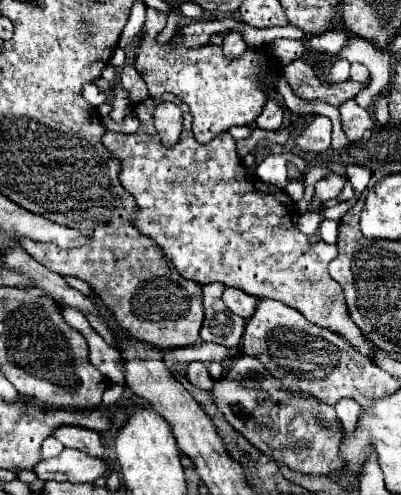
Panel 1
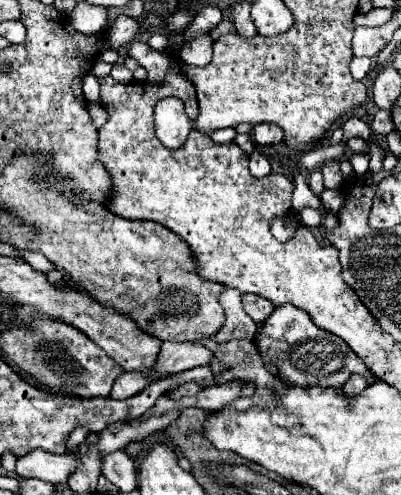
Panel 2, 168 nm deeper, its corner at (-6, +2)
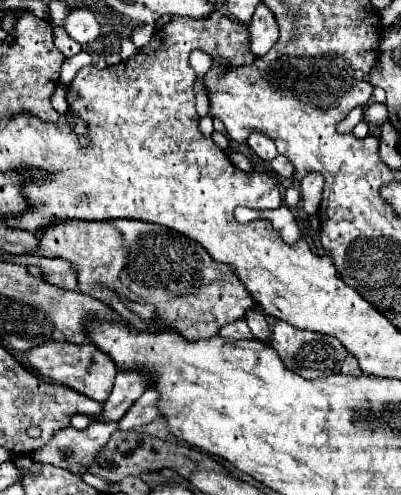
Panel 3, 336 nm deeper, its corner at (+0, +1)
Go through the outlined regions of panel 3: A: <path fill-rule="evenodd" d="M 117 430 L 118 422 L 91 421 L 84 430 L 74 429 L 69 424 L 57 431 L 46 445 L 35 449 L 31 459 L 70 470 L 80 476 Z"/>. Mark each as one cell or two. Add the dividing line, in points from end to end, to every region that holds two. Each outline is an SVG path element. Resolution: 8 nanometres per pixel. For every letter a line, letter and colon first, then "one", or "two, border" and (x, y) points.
A: one

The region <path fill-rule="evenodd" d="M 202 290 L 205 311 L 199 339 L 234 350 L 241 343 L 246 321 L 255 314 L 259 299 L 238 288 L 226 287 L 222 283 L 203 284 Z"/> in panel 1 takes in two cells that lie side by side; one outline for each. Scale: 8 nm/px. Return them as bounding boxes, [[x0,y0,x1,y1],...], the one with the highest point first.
[[199,283,246,350],[222,287,259,321]]

